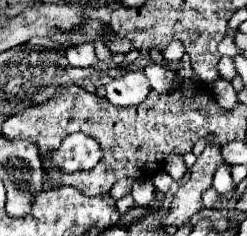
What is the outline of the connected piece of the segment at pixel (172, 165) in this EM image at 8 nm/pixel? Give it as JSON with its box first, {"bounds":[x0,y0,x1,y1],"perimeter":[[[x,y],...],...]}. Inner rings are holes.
{"bounds":[165,155,187,179],"perimeter":[[[173,155],[173,157],[167,157],[165,159],[165,171],[173,177],[173,179],[181,179],[187,171],[185,163],[183,163],[183,157],[181,155]]]}

